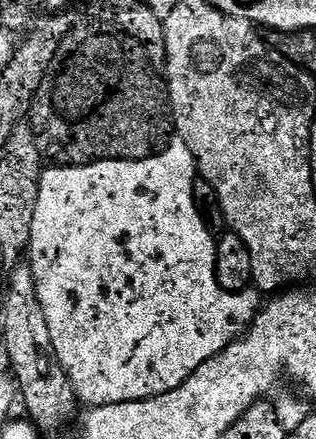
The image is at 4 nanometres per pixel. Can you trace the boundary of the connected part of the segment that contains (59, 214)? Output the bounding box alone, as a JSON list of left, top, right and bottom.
[27,137,263,407]

